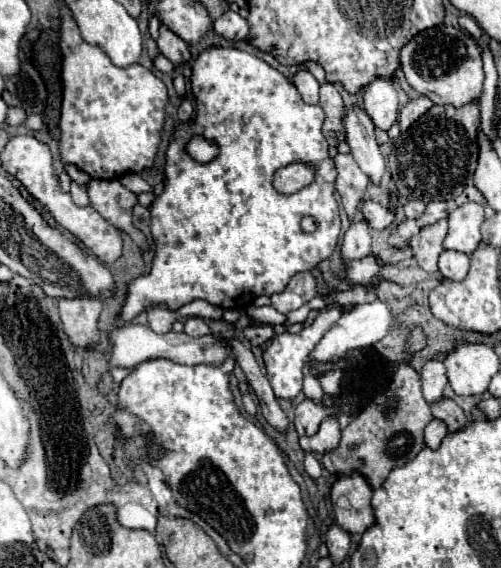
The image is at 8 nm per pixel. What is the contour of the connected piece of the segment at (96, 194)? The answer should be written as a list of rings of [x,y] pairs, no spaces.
[[[90,180],[88,182],[90,206],[120,232],[126,232],[142,250],[146,248],[146,238],[132,224],[132,206],[136,204],[136,194],[126,190],[118,180]]]

